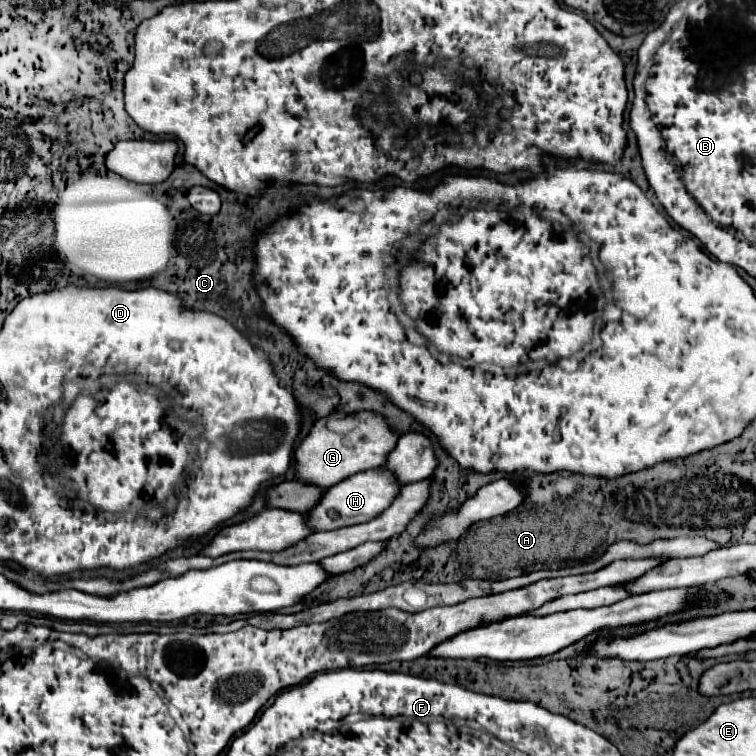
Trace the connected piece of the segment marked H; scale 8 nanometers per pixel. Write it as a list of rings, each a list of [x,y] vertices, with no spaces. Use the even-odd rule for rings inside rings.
[[[386,468],[358,472],[342,482],[338,482],[330,490],[326,488],[326,494],[322,494],[322,500],[318,502],[318,506],[314,506],[314,510],[308,512],[310,526],[320,532],[320,530],[336,530],[342,526],[368,522],[368,520],[376,518],[376,514],[382,514],[382,510],[386,510],[390,506],[390,502],[394,502],[394,496],[398,496],[398,488],[402,488],[402,484]]]

